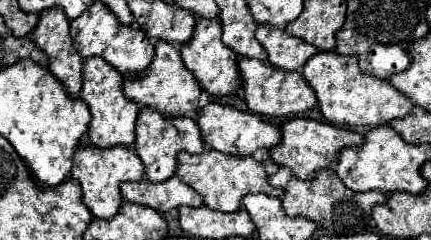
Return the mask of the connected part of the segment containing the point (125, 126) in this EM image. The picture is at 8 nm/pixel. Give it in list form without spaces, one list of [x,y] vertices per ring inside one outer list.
[[[91,56],[83,62],[83,88],[79,94],[91,112],[91,122],[87,136],[97,148],[111,148],[111,146],[131,146],[135,142],[135,120],[139,114],[139,106],[133,100],[123,96],[123,76],[111,68],[103,58]]]

